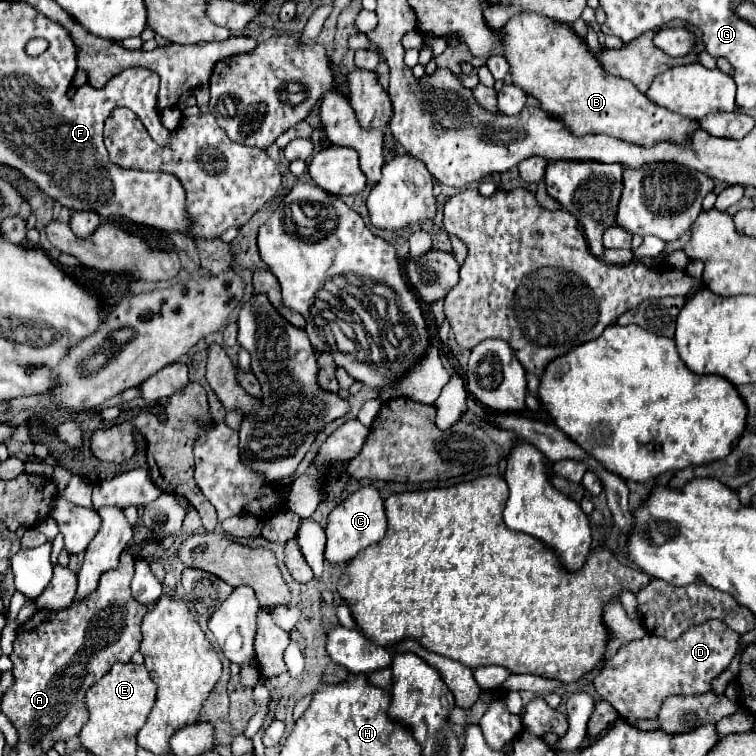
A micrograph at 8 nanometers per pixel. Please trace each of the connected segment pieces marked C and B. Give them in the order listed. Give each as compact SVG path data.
M362 486L354 494L350 494L344 502L340 502L328 516L328 526L326 526L326 560L332 564L338 562L348 562L352 560L360 550L368 548L370 544L376 544L382 540L386 534L386 512L384 512L384 502L374 486Z
M520 12L504 24L502 32L504 58L510 64L514 84L534 96L544 112L566 122L576 136L608 134L650 148L660 140L688 144L688 134L698 130L694 120L654 104L632 82L604 72L584 40L568 24L544 14Z

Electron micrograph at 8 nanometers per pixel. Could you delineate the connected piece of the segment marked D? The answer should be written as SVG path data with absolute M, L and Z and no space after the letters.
M708 620L704 624L692 626L688 632L684 632L678 640L664 640L660 636L644 636L642 640L634 640L620 648L612 660L606 660L604 668L598 672L594 678L594 688L598 696L604 702L610 702L616 712L634 728L638 730L658 730L658 720L656 720L656 710L660 710L660 704L674 694L700 694L710 690L710 682L720 676L732 662L732 658L742 652L740 644L740 634L730 630L722 620Z

